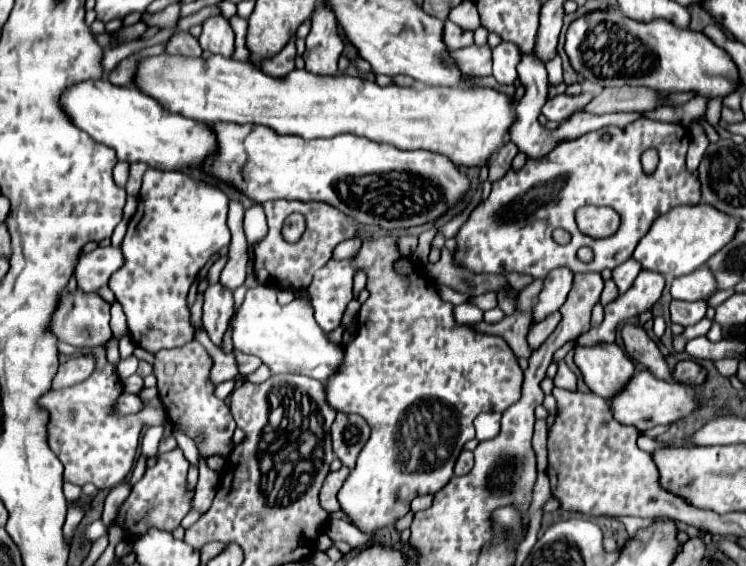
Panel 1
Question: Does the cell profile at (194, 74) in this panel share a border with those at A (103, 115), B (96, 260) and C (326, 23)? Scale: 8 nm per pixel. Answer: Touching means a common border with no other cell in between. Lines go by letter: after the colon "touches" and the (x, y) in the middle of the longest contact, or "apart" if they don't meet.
A: touches (168, 110)
B: apart
C: touches (320, 74)

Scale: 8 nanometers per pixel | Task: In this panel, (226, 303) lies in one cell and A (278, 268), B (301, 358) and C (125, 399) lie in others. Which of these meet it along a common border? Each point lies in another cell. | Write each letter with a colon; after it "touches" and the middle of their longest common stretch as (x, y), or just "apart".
A: apart
B: touches (231, 318)
C: apart

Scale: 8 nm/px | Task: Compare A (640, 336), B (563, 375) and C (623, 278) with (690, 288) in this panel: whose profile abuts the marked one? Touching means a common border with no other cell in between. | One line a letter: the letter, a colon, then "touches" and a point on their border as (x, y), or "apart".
A: apart
B: apart
C: apart

